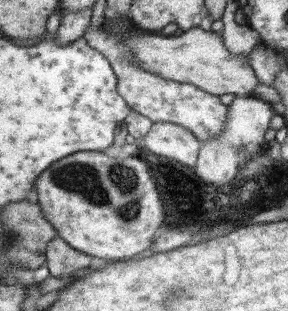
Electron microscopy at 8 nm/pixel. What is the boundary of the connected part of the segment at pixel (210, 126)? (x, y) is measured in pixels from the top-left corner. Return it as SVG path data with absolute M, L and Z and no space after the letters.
M88 25L82 37L88 46L108 58L108 63L116 77L117 93L132 111L148 117L152 122L172 122L186 127L199 142L211 140L213 136L217 136L223 130L225 116L227 116L227 106L221 104L216 95L208 94L197 86L188 83L165 79L154 73L134 68L134 64L128 62L127 50L121 38L101 27Z

